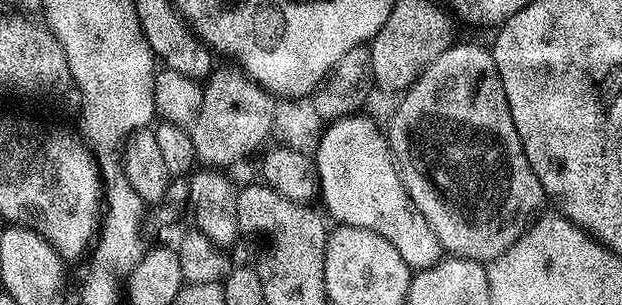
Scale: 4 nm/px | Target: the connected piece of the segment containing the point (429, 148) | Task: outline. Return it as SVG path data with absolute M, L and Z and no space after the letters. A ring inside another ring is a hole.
M455 43L440 58L436 58L429 64L422 75L401 93L402 101L398 104L398 109L394 112L394 117L390 120L388 127L388 139L390 141L390 152L394 155L394 163L398 166L398 173L402 179L402 185L406 187L406 192L412 198L416 210L424 214L424 218L432 226L438 241L442 243L443 253L459 260L476 260L479 262L489 262L495 260L520 234L526 231L528 225L539 215L542 200L547 199L546 191L542 188L540 178L532 170L528 162L528 154L524 154L524 146L520 142L520 134L516 130L516 122L512 122L512 110L508 110L508 98L504 94L504 86L500 82L500 74L496 70L496 62L489 51L486 52L478 44Z

